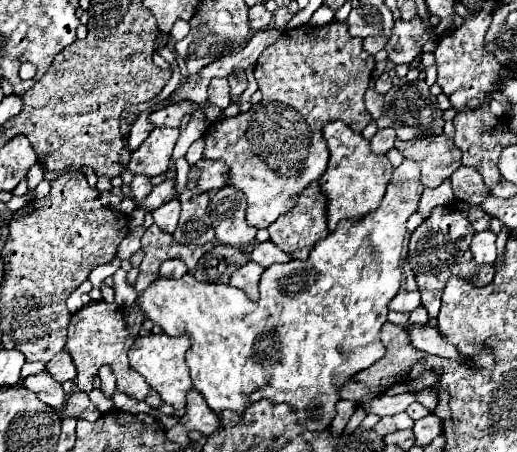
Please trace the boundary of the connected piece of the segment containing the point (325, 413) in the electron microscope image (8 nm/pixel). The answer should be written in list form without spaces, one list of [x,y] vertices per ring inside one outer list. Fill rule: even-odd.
[[[404,159],[400,167],[394,169],[392,173],[392,179],[388,183],[388,189],[386,189],[386,195],[382,199],[382,205],[364,215],[362,219],[358,221],[340,221],[336,231],[332,231],[326,239],[318,241],[316,247],[312,249],[310,257],[306,261],[300,263],[300,267],[296,267],[296,261],[290,261],[286,263],[286,269],[284,265],[280,263],[274,263],[270,265],[264,273],[262,273],[262,279],[260,279],[260,301],[258,303],[252,303],[248,297],[240,297],[242,291],[238,291],[236,287],[232,285],[218,285],[218,283],[204,283],[204,281],[196,281],[192,273],[186,273],[182,275],[180,279],[168,279],[168,277],[158,277],[154,279],[154,283],[150,283],[150,287],[146,287],[146,291],[142,291],[136,299],[138,307],[142,309],[142,313],[154,321],[156,325],[160,325],[164,329],[166,335],[188,335],[190,337],[190,343],[192,347],[186,351],[186,365],[190,369],[190,377],[192,377],[192,383],[194,383],[194,389],[198,389],[206,403],[210,405],[212,411],[220,413],[224,409],[230,409],[230,411],[244,411],[244,405],[252,403],[252,401],[258,401],[262,397],[274,401],[274,403],[290,403],[296,407],[298,411],[298,423],[302,423],[302,427],[306,429],[312,429],[312,431],[324,431],[326,427],[330,427],[330,421],[334,417],[334,405],[336,401],[340,399],[338,397],[338,387],[354,373],[370,367],[374,361],[378,361],[382,355],[384,355],[384,345],[380,343],[380,327],[386,323],[386,315],[388,315],[388,303],[390,299],[400,291],[400,285],[402,285],[402,271],[400,271],[400,253],[402,253],[402,245],[404,245],[404,235],[406,235],[406,221],[408,217],[418,209],[418,199],[420,199],[420,193],[422,193],[422,183],[420,183],[420,167],[418,163],[410,161],[410,159]],[[280,277],[290,277],[294,281],[300,281],[300,283],[280,283]]]

